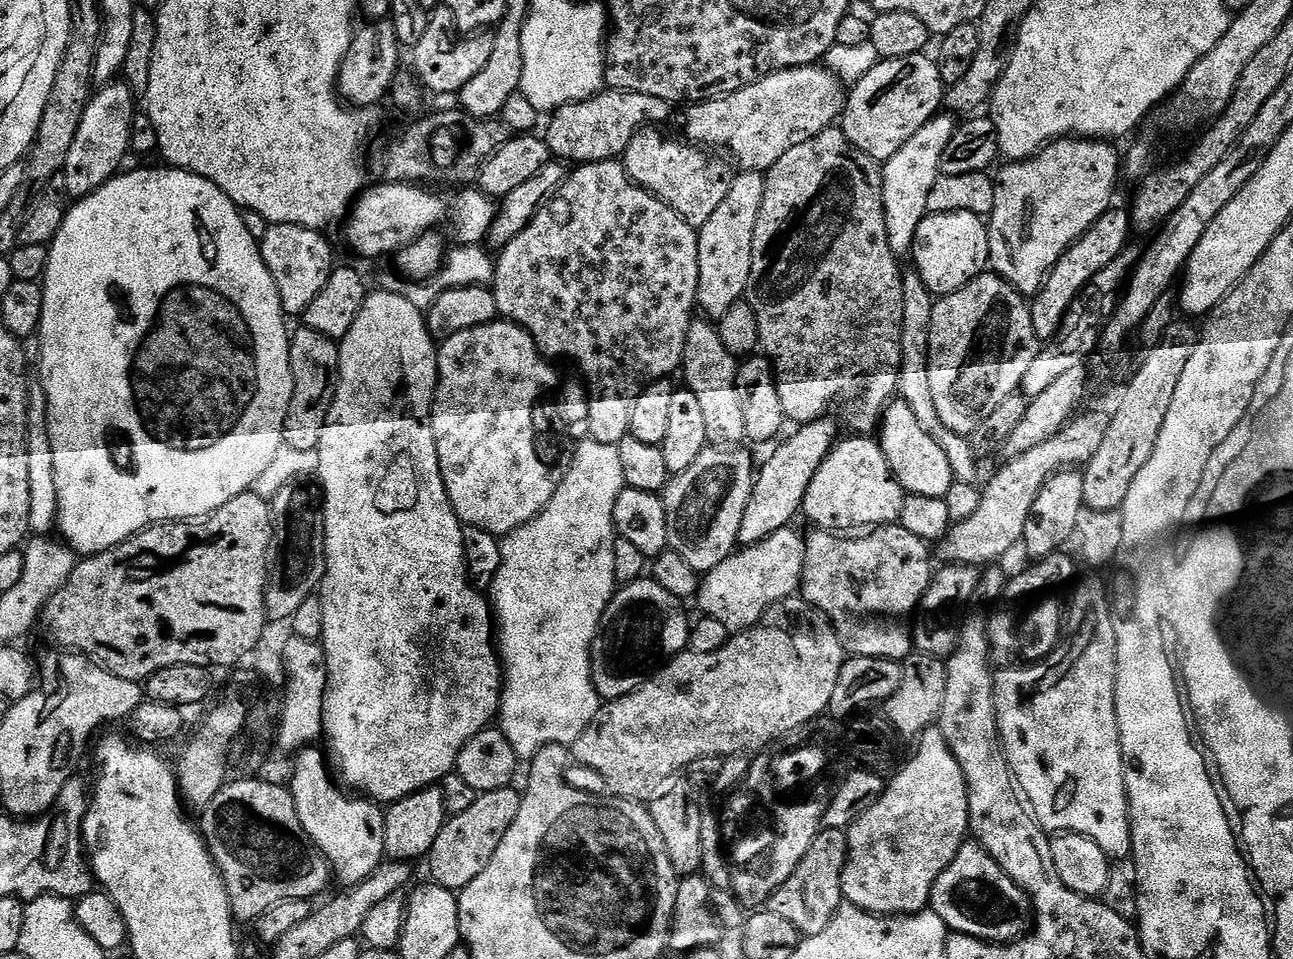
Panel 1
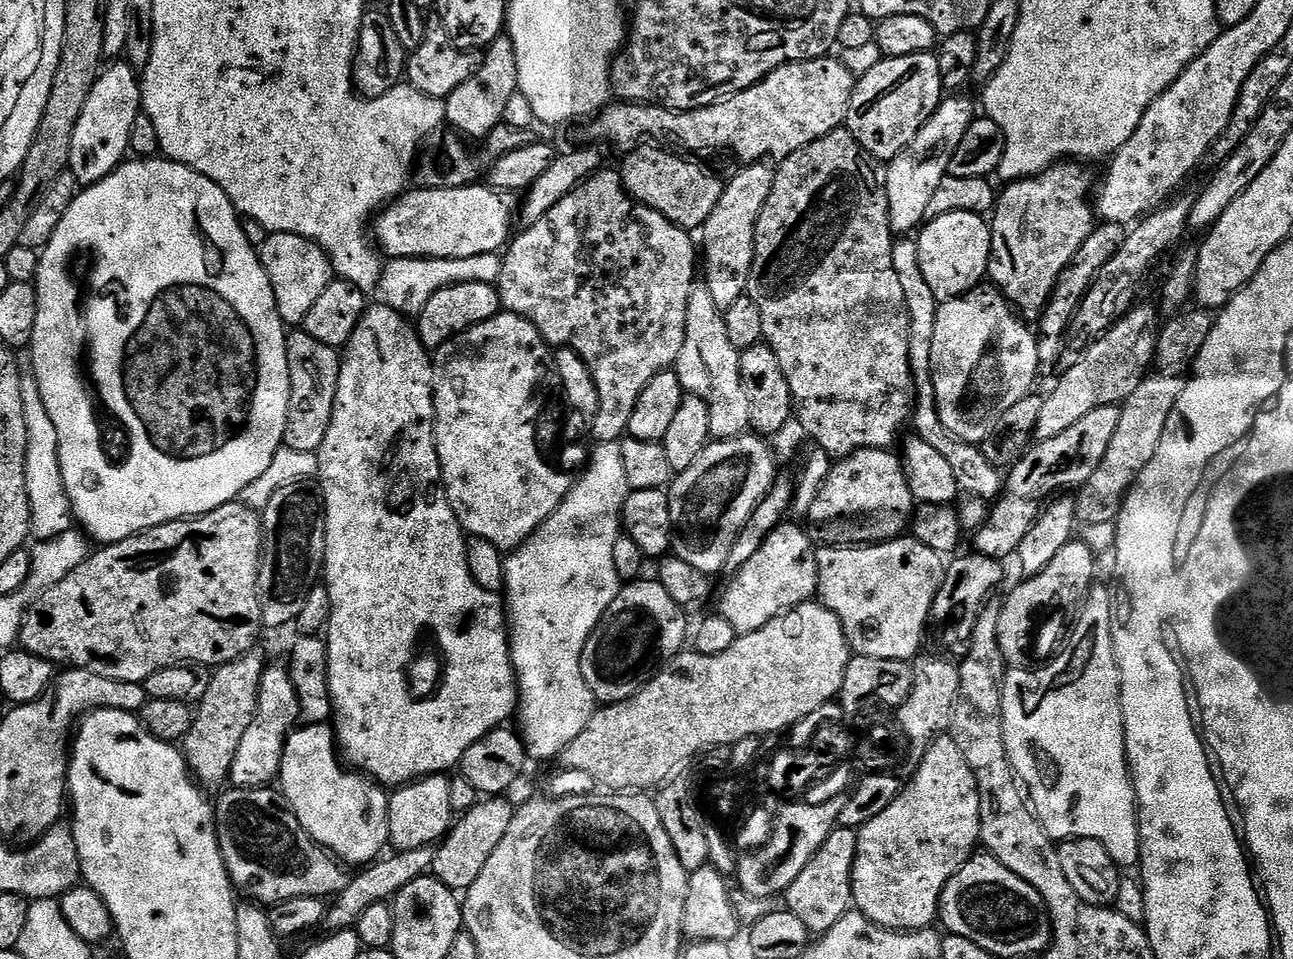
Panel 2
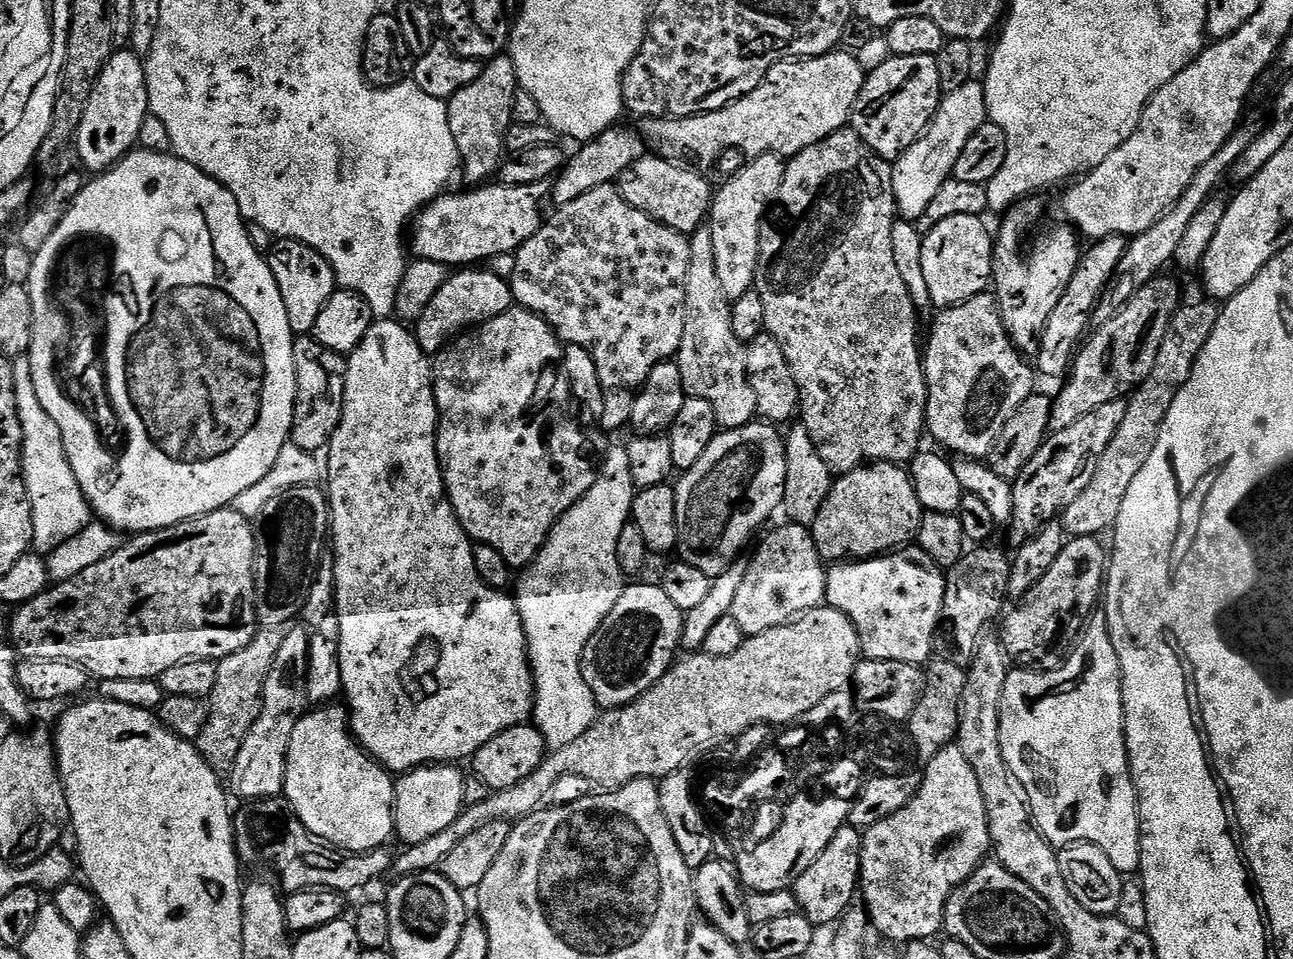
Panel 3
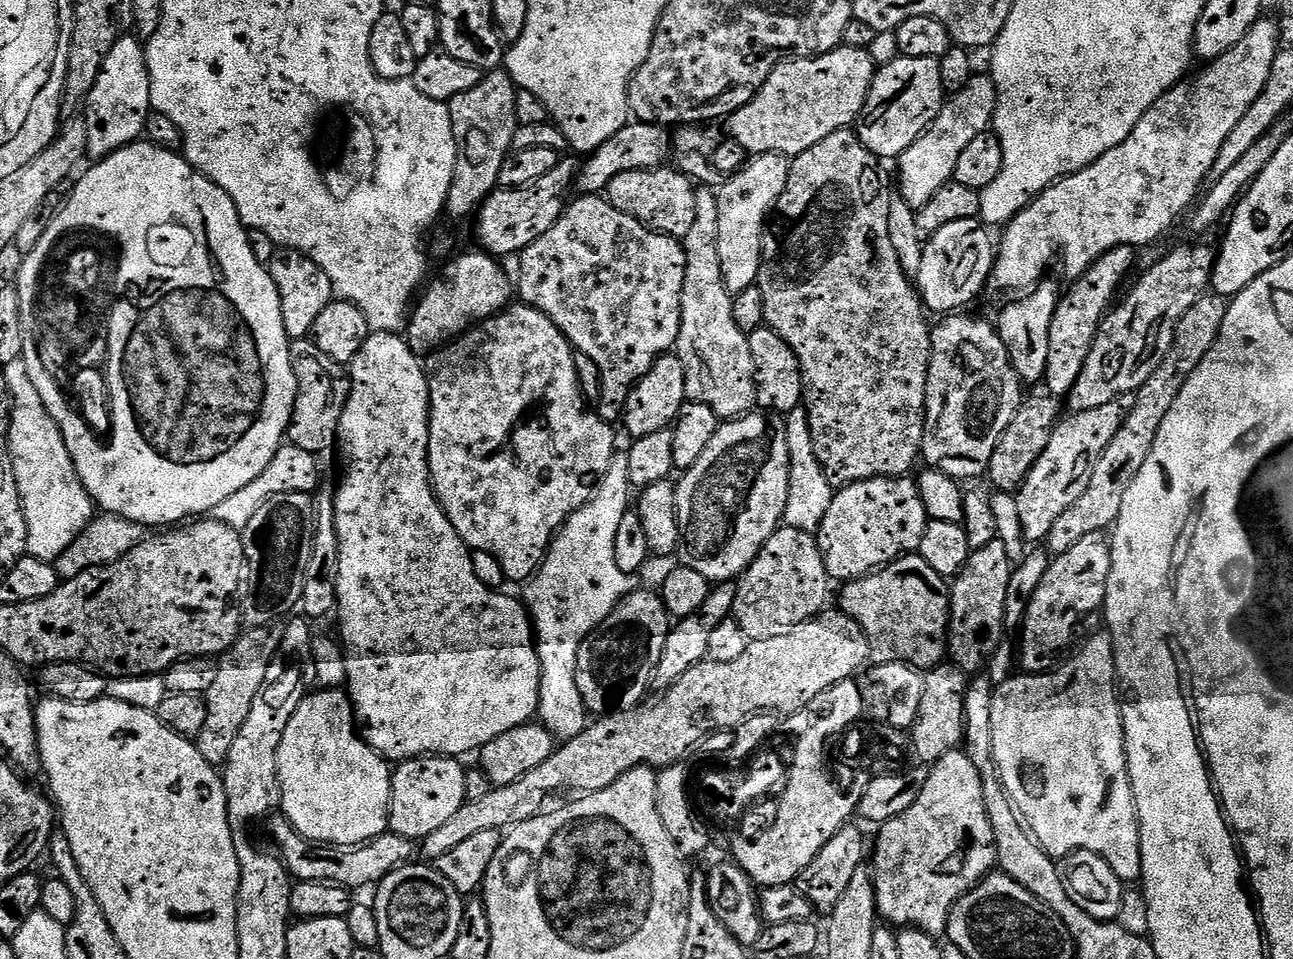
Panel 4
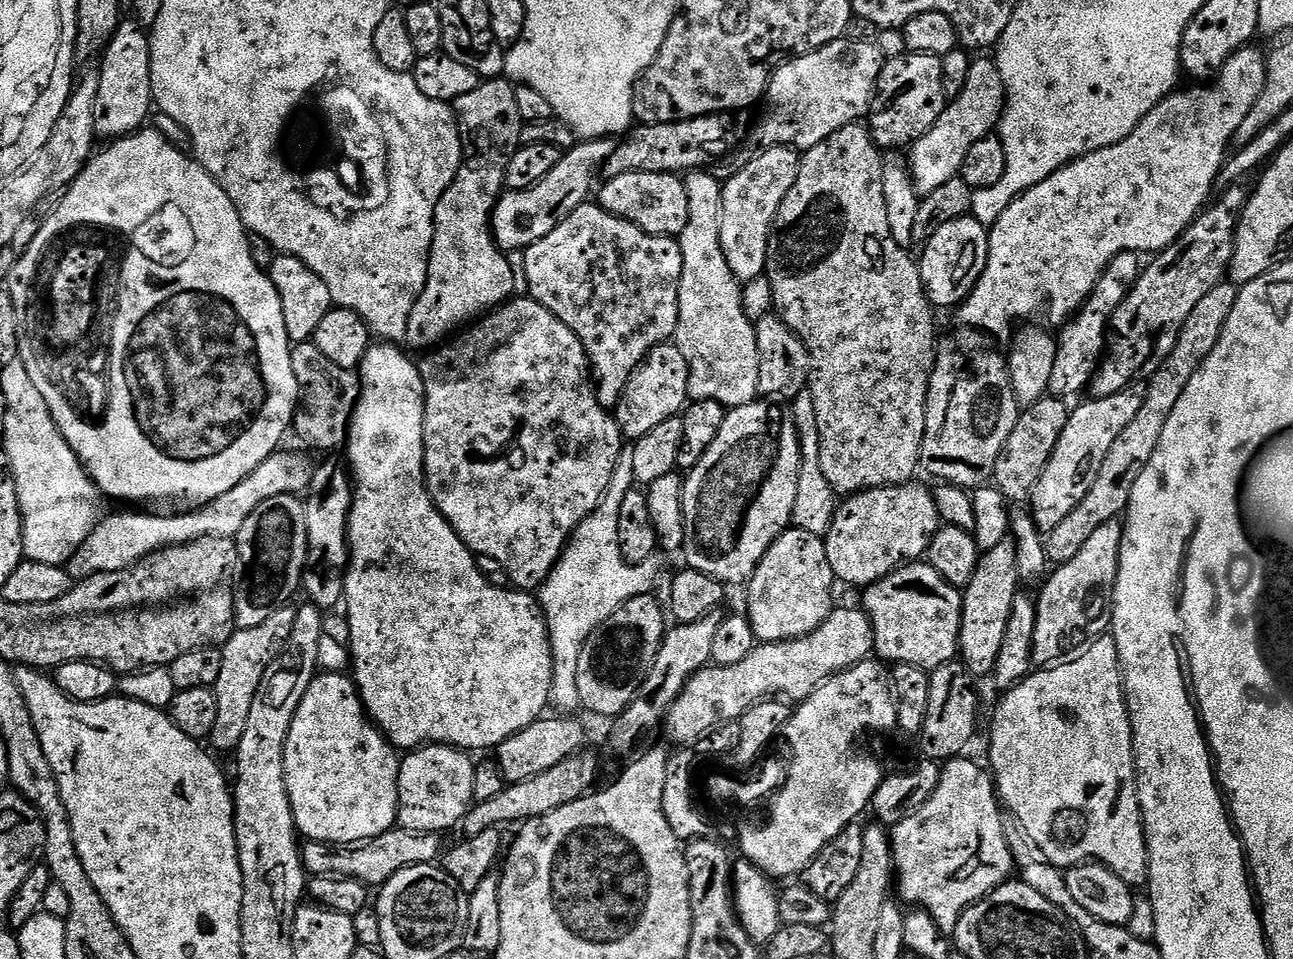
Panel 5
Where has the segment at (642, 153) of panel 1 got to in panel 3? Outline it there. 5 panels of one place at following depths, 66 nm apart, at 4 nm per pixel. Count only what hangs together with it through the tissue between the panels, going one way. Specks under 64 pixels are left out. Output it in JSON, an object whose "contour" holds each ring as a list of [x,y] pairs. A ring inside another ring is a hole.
{"contour":[[[645,154],[621,174],[618,187],[622,198],[626,198],[634,210],[642,210],[642,214],[650,214],[650,218],[674,230],[685,234],[696,232],[709,219],[714,184],[706,177],[699,176],[694,169],[684,166],[680,162],[663,160],[655,154]]]}

